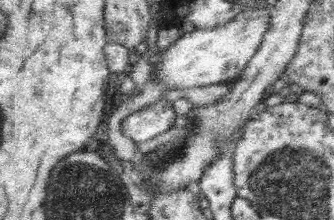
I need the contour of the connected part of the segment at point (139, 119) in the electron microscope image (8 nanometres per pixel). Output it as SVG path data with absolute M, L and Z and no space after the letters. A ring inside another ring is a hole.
M159 100L128 115L122 121L125 136L137 143L152 143L171 131L177 123L177 113L171 102Z

